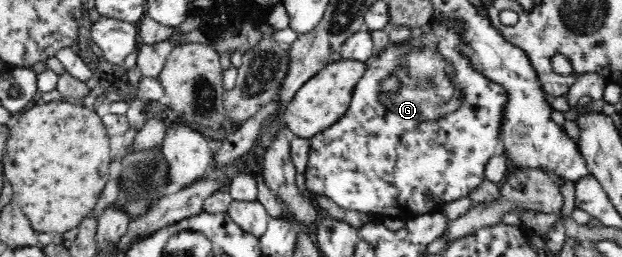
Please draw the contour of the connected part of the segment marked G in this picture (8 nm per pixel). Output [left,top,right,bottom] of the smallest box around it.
[304,20,507,223]

